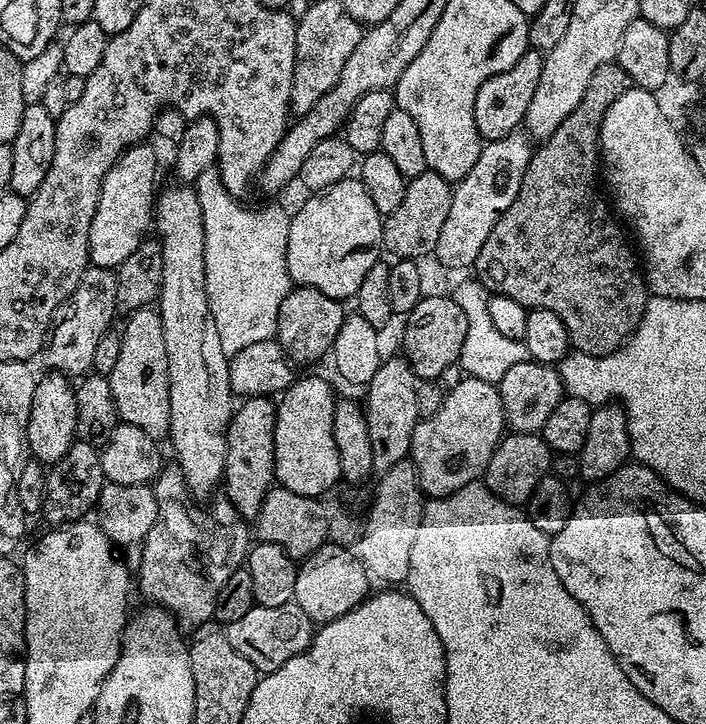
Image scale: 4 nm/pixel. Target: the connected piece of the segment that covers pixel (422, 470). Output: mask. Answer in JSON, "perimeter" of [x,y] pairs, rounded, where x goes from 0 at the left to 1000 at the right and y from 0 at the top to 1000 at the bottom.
{"perimeter":[[[657,519],[629,543],[620,572],[596,580],[584,601],[581,634],[602,686],[636,685],[684,659],[688,644],[715,601],[714,562],[704,532]]]}

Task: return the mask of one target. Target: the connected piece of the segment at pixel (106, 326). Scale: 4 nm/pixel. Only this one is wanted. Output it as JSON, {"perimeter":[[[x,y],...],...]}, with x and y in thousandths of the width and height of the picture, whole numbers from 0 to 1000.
{"perimeter":[[[126,367],[119,374],[110,395],[105,395],[105,401],[74,435],[74,452],[59,482],[64,510],[89,514],[98,522],[113,522],[132,507],[139,467],[144,467],[144,461],[150,461],[160,452],[159,441],[167,436],[166,406],[167,395],[160,372]]]}

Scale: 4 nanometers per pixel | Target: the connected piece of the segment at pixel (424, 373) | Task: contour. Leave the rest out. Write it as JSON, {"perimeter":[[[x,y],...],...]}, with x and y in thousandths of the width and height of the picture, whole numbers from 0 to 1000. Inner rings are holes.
{"perimeter":[[[602,407],[601,413],[586,423],[586,428],[575,438],[572,453],[572,482],[569,490],[582,506],[591,526],[625,523],[623,518],[635,507],[644,504],[654,489],[654,478],[660,472],[660,434],[654,434],[654,423],[639,407]]]}

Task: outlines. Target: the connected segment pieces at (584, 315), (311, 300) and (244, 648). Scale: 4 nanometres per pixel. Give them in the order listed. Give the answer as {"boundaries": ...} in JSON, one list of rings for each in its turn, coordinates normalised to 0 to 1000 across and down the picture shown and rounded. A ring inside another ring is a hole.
{"boundaries":[[[[871,86],[854,88],[847,91],[847,97],[841,97],[841,108],[836,108],[836,119],[830,124],[830,130],[824,130],[824,141],[819,141],[819,146],[813,146],[813,152],[807,157],[802,157],[802,169],[796,169],[790,174],[790,180],[785,180],[785,185],[779,185],[772,193],[763,195],[762,203],[755,209],[751,224],[739,240],[734,273],[728,273],[728,279],[722,279],[722,285],[714,291],[711,301],[705,301],[705,307],[700,307],[700,318],[694,318],[694,329],[688,329],[688,334],[683,340],[683,345],[677,351],[671,366],[673,380],[680,391],[691,399],[693,405],[715,409],[717,412],[728,412],[728,417],[734,417],[745,427],[785,428],[785,434],[790,434],[790,439],[796,439],[796,445],[802,450],[806,477],[814,485],[829,486],[837,492],[864,489],[890,471],[897,456],[907,449],[907,441],[912,438],[912,430],[918,421],[918,410],[921,407],[919,399],[915,396],[914,383],[904,369],[902,355],[901,359],[895,355],[895,348],[890,344],[890,337],[884,333],[882,323],[878,322],[880,311],[877,308],[873,311],[867,305],[868,294],[864,291],[863,278],[857,272],[856,278],[850,272],[848,262],[844,261],[844,249],[847,254],[847,228],[851,225],[850,170],[858,157],[858,152],[864,152],[864,141],[870,141],[870,135],[875,135],[875,130],[881,130],[890,120],[892,120],[890,104],[884,101],[878,88]]],[[[415,396],[405,412],[399,412],[399,423],[394,423],[394,450],[388,468],[397,474],[409,497],[421,504],[453,497],[458,492],[460,494],[469,488],[479,456],[489,442],[487,424],[483,416],[456,406],[456,401]]],[[[416,831],[401,834],[399,837],[371,837],[370,834],[363,834],[354,843],[348,843],[347,851],[337,854],[337,859],[322,862],[320,872],[326,881],[326,892],[331,892],[331,898],[337,898],[337,903],[343,903],[343,909],[348,909],[348,914],[360,919],[364,930],[378,931],[394,925],[394,920],[405,920],[405,914],[411,914],[411,909],[428,903],[442,891],[445,863],[442,855]]]]}

